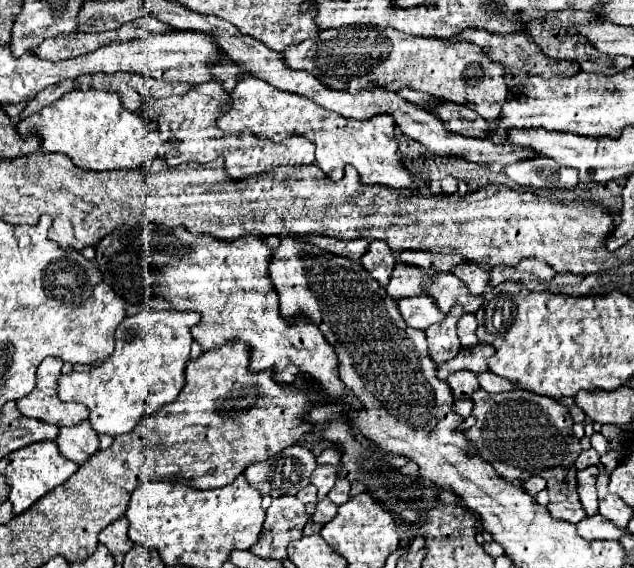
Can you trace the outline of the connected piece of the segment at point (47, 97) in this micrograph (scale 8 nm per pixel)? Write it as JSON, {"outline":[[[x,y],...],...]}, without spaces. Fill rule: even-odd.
{"outline":[[[66,80],[66,82],[60,82],[60,84],[56,84],[56,86],[48,86],[48,88],[44,88],[38,96],[34,96],[34,100],[28,100],[26,108],[24,108],[22,114],[20,114],[20,120],[24,120],[26,116],[34,114],[36,110],[42,110],[44,106],[50,106],[56,98],[64,96],[64,94],[70,92],[72,88],[74,88],[74,80]]]}

